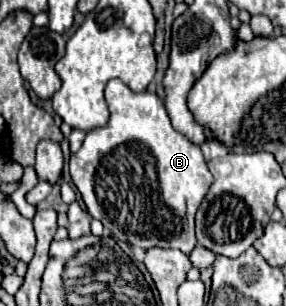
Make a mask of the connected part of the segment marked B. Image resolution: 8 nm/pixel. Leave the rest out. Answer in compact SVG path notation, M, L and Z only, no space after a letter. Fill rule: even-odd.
M114 78L106 86L106 102L110 108L108 124L88 132L82 148L70 156L70 176L82 194L86 210L92 218L100 220L114 238L132 246L140 246L144 250L178 248L184 254L190 254L196 248L196 208L200 208L214 180L200 148L172 128L164 102L156 94L132 92L122 80Z

